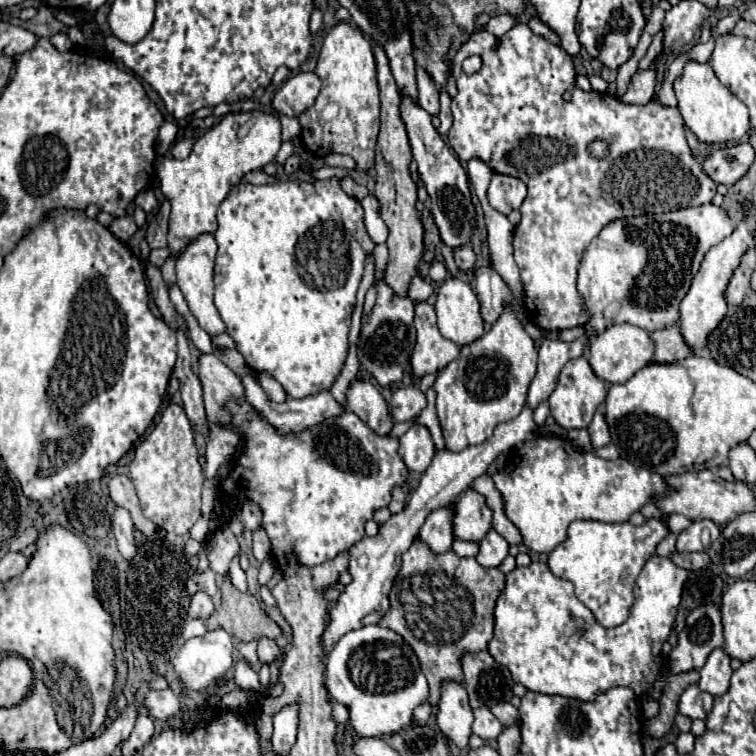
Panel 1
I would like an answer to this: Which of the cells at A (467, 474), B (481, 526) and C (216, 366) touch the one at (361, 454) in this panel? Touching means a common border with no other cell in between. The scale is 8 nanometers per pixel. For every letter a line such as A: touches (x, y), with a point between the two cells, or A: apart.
A: touches (355, 543)
B: apart
C: touches (227, 411)

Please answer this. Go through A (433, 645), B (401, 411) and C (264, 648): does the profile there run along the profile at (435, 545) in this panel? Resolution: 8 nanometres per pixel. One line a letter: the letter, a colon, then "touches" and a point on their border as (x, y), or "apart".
A: touches (429, 549)
B: apart
C: apart

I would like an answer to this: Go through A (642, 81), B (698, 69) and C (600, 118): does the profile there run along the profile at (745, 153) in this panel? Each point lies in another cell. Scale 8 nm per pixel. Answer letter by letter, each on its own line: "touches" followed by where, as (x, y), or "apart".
A: apart
B: touches (732, 142)
C: touches (706, 173)

